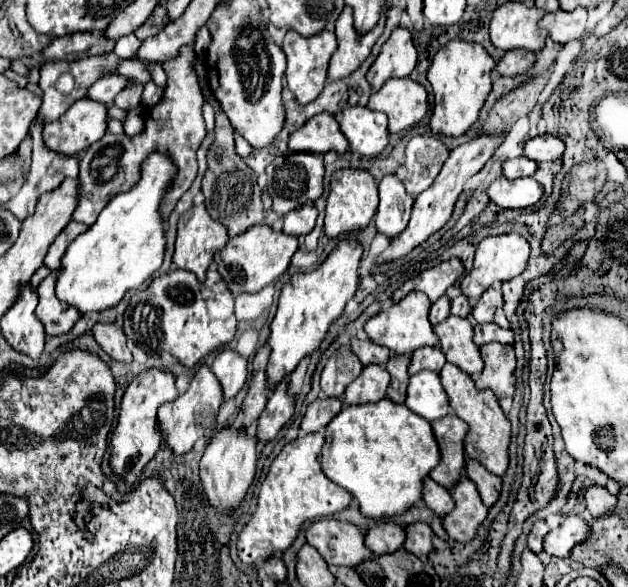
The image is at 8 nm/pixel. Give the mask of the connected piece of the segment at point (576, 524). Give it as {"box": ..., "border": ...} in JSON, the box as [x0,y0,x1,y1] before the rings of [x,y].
{"box":[544,515,588,557],"border":[[[570,515],[558,529],[552,529],[548,537],[544,537],[544,553],[554,557],[568,557],[570,549],[582,543],[588,535],[588,525],[582,517]]]}

